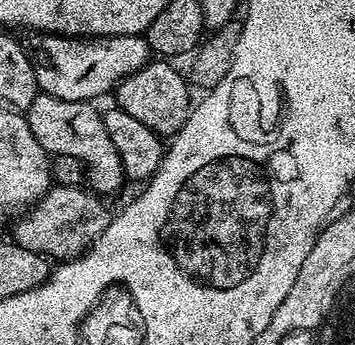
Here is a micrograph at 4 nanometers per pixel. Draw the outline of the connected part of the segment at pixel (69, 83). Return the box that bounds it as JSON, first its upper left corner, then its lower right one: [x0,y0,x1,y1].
[27,33,154,101]

